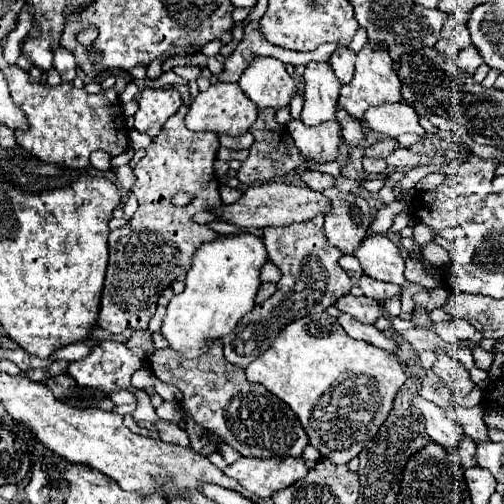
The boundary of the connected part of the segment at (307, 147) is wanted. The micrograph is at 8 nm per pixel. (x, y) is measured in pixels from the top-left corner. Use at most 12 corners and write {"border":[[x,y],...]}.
{"border":[[291,121],[295,147],[313,163],[339,155],[337,121],[307,127]]}

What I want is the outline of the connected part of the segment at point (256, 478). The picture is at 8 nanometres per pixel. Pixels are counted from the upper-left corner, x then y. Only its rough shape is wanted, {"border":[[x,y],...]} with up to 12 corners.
{"border":[[241,457],[223,471],[249,493],[271,497],[303,479],[303,459]]}

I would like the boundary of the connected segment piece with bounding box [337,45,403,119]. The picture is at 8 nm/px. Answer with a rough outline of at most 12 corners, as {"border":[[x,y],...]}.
{"border":[[385,49],[357,53],[337,109],[363,119],[369,107],[399,103],[401,81]]}

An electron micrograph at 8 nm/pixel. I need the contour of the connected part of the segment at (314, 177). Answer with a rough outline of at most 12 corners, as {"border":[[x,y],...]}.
{"border":[[305,171],[297,177],[313,191],[325,191],[335,179],[321,171]]}

